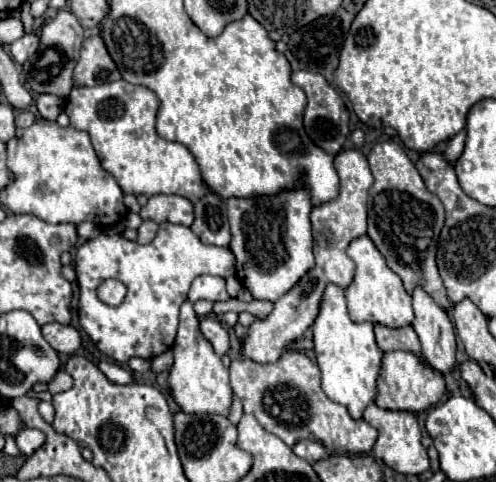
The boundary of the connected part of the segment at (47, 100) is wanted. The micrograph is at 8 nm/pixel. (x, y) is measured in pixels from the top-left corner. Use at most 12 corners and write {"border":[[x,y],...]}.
{"border":[[39,94],[35,106],[45,120],[63,110],[61,98]]}

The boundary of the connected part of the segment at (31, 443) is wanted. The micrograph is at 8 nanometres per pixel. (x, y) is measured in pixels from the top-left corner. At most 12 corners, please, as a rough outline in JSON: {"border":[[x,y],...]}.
{"border":[[23,428],[17,432],[17,446],[31,456],[45,444],[41,430]]}

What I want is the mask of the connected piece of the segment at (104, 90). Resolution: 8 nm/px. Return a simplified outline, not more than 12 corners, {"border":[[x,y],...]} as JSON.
{"border":[[125,80],[73,88],[89,134],[125,194],[197,202],[195,156],[157,136],[159,100]]}

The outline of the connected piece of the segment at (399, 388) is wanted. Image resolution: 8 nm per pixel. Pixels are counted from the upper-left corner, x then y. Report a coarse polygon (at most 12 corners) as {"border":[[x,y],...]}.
{"border":[[385,352],[377,406],[423,412],[445,376],[413,352]]}

